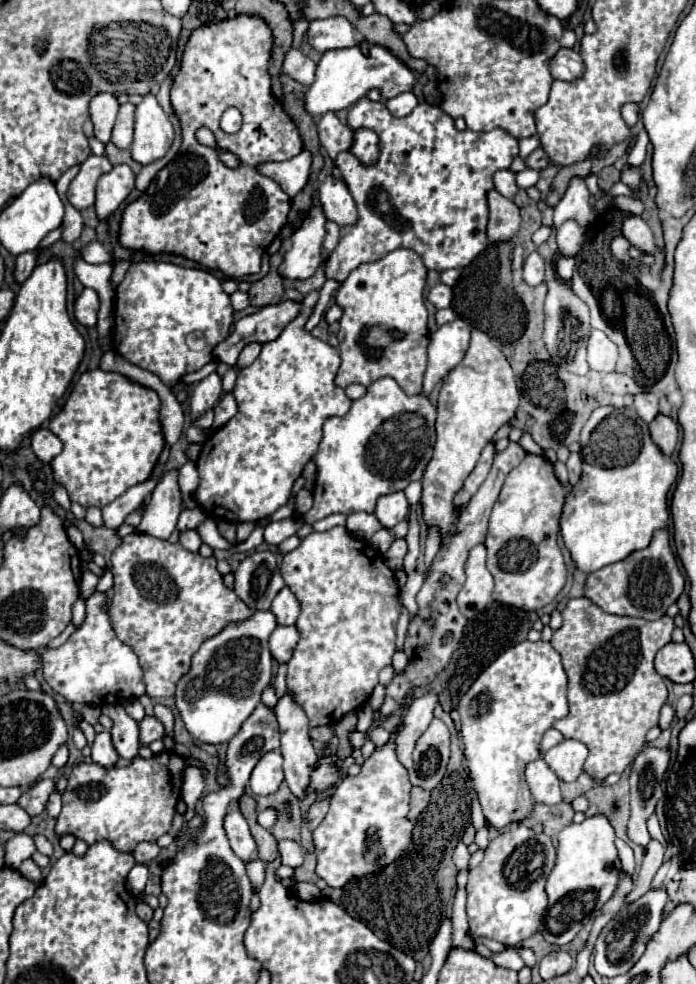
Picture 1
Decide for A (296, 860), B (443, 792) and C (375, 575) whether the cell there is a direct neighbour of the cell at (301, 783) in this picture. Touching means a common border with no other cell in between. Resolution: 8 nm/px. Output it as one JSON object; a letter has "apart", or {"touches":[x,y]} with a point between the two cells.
{"A":"apart","B":"apart","C":{"touches":[300,707]}}

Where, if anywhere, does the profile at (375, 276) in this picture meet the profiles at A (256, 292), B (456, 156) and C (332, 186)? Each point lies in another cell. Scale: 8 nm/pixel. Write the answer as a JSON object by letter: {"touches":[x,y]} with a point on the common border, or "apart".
{"A":"apart","B":{"touches":[387,254]},"C":"apart"}

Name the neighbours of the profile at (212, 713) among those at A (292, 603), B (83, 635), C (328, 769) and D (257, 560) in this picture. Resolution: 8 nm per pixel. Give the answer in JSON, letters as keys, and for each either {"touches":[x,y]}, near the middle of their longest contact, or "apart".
{"A":{"touches":[274,615]},"B":"apart","C":"apart","D":{"touches":[261,610]}}

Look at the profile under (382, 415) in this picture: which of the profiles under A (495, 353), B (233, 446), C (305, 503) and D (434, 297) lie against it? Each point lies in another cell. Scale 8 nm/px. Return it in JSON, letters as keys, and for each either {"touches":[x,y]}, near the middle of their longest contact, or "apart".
{"A":{"touches":[433,445]},"B":{"touches":[323,425]},"C":{"touches":[313,503]},"D":"apart"}

